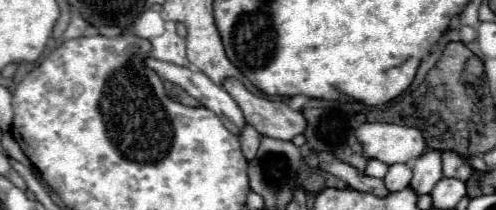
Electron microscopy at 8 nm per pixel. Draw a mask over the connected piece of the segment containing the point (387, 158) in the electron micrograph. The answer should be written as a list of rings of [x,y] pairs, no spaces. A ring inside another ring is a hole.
[[[363,123],[357,129],[357,139],[363,143],[363,153],[367,157],[387,165],[411,163],[427,149],[419,129],[393,123]]]

